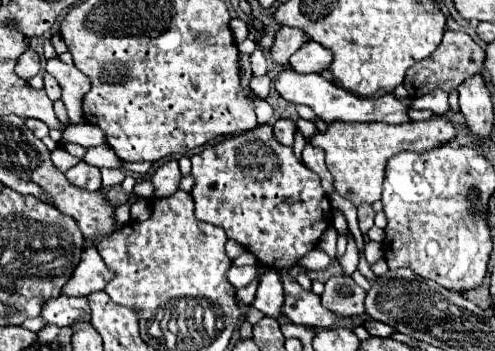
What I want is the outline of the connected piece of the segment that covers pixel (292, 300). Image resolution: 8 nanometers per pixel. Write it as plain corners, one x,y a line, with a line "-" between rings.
290,269
278,271
284,291
286,291
286,303
282,305
282,315
286,315
292,323
298,325
308,325
308,327
318,327
318,329
328,329
332,327
338,317
324,309
320,305
320,297
312,291
304,291
296,279
292,279

